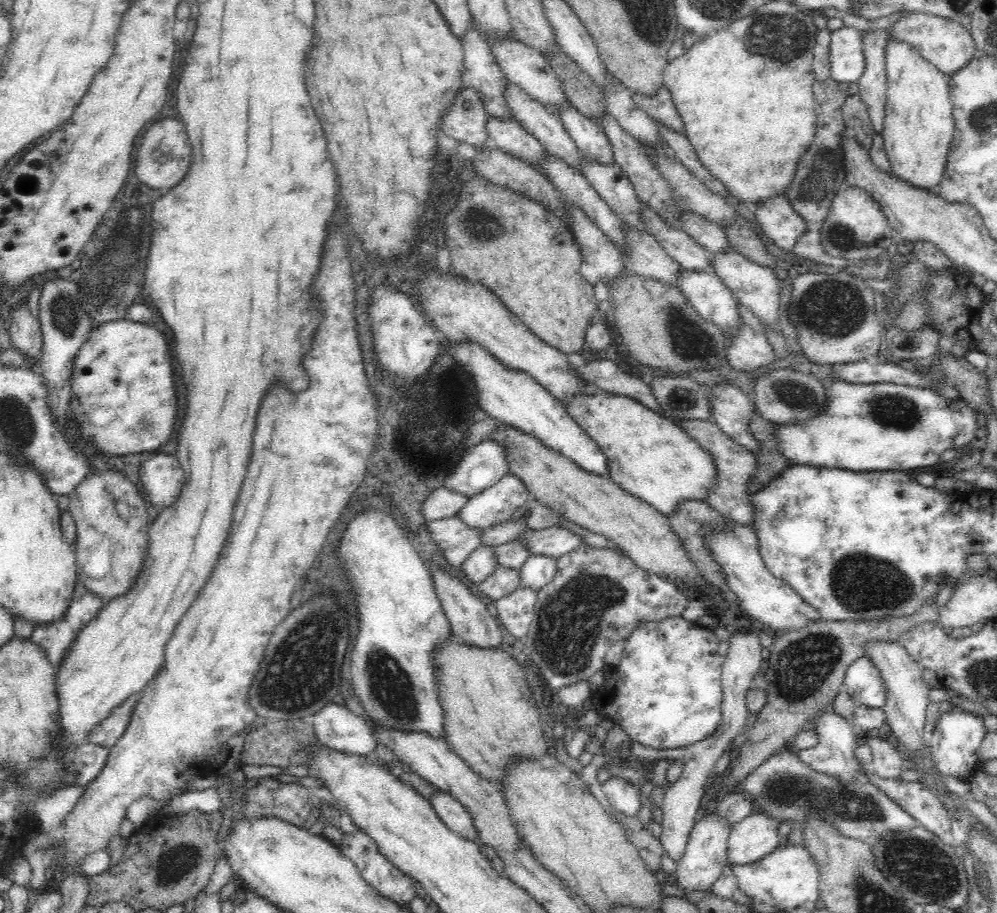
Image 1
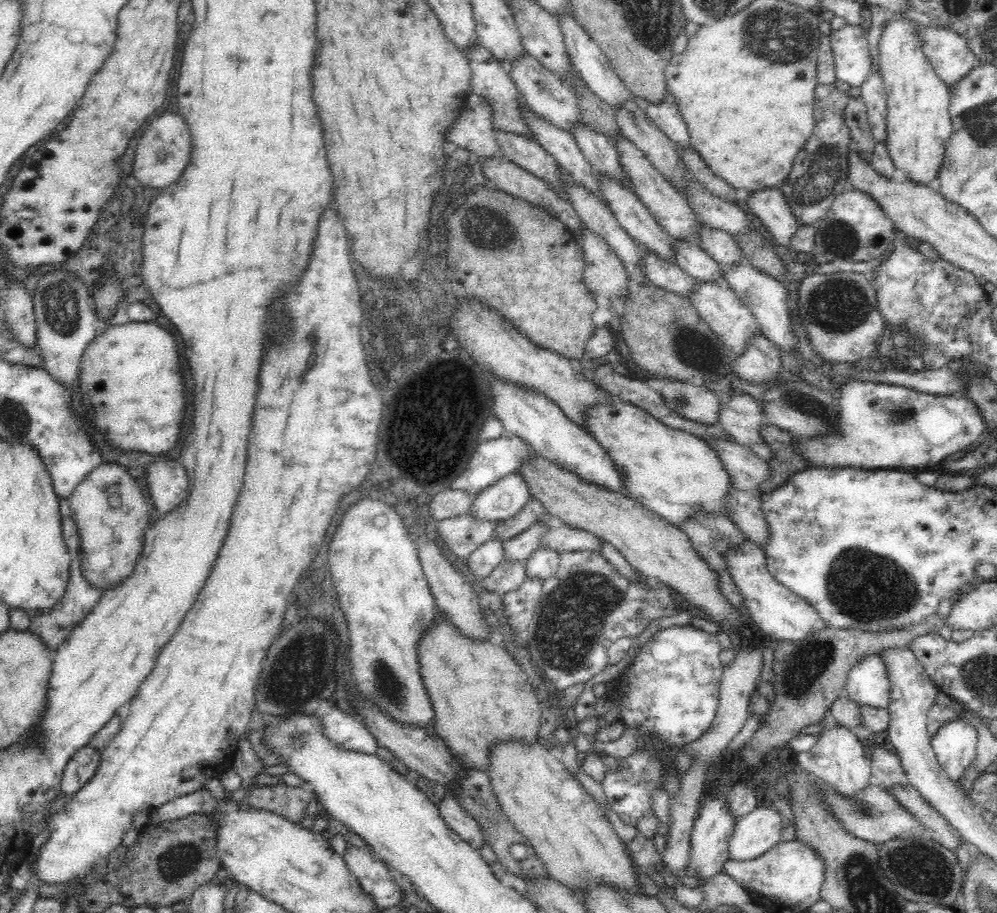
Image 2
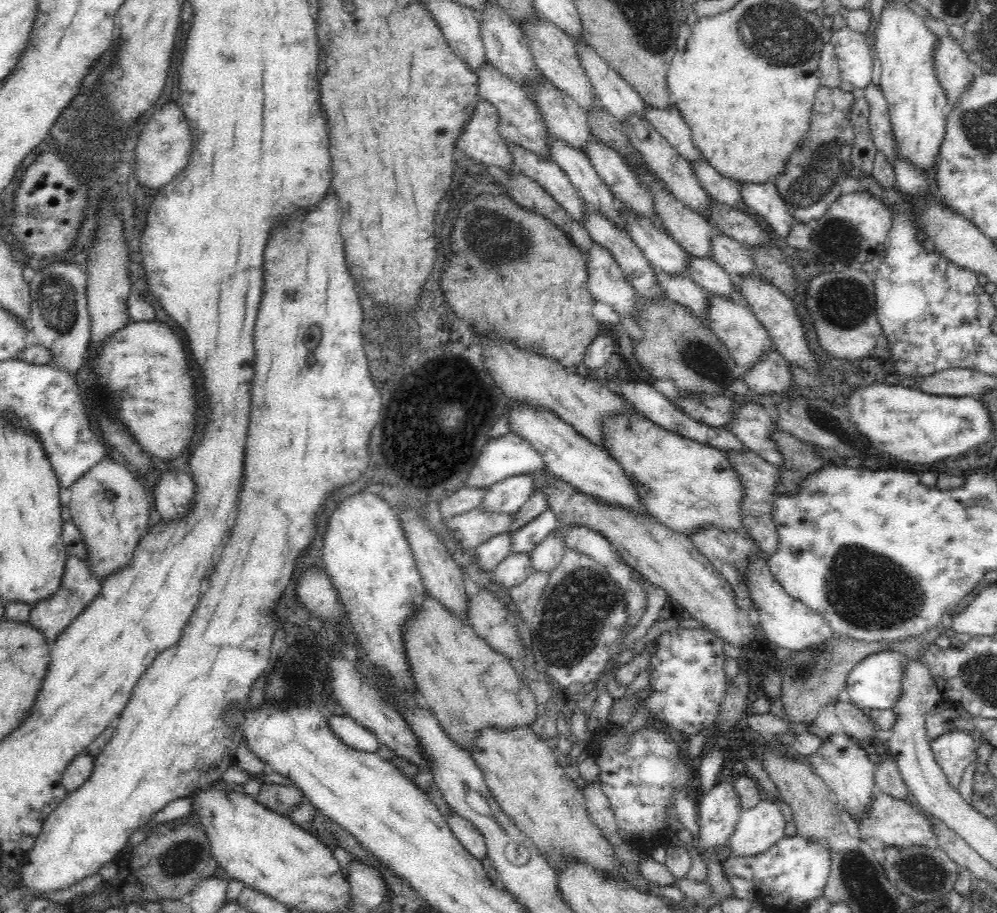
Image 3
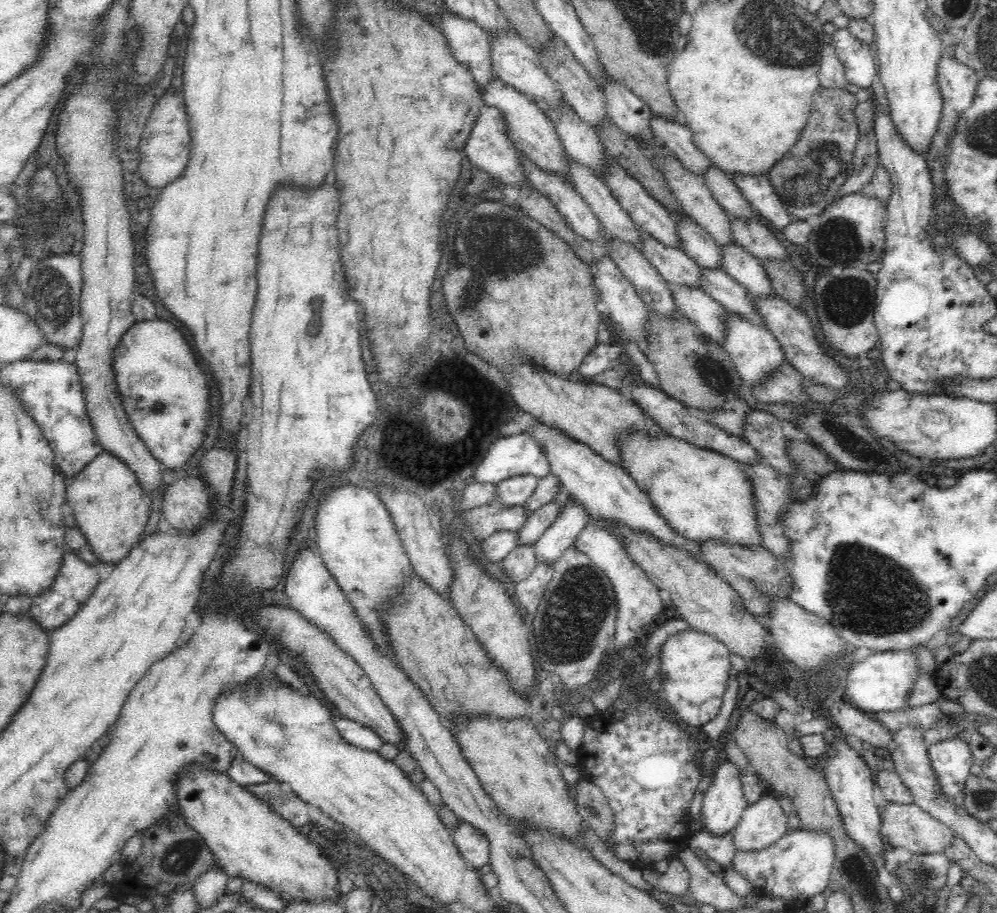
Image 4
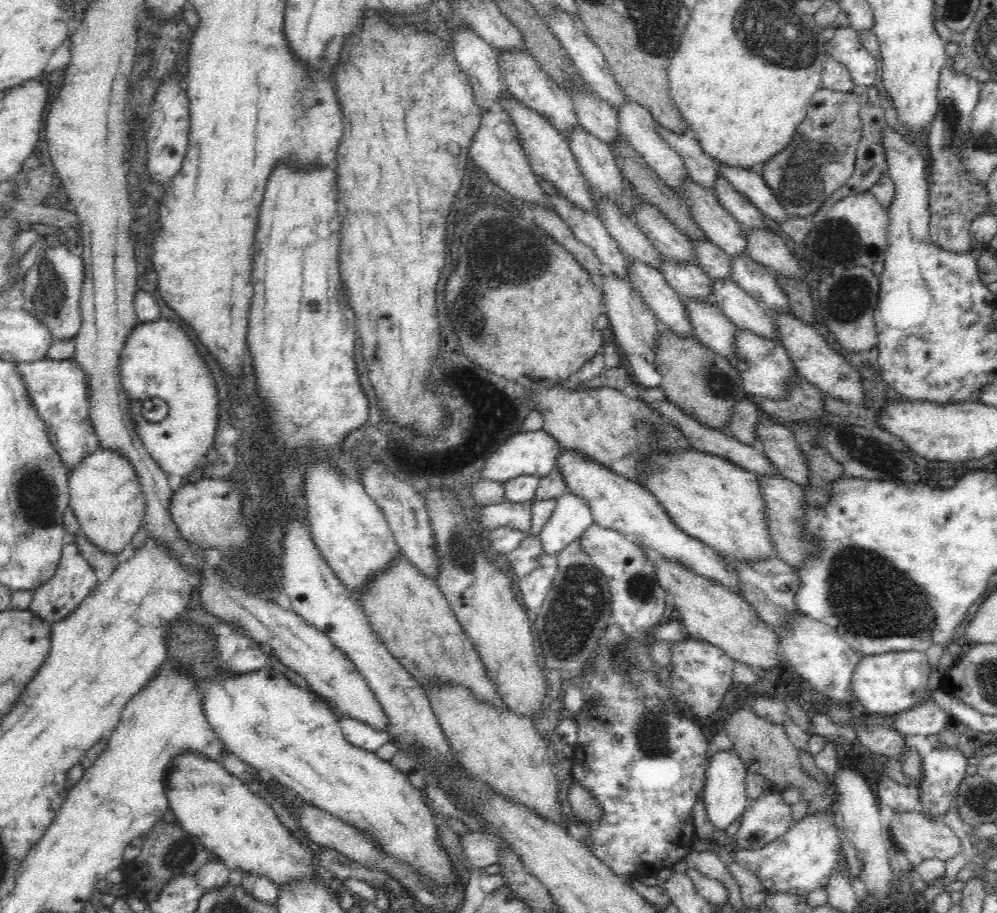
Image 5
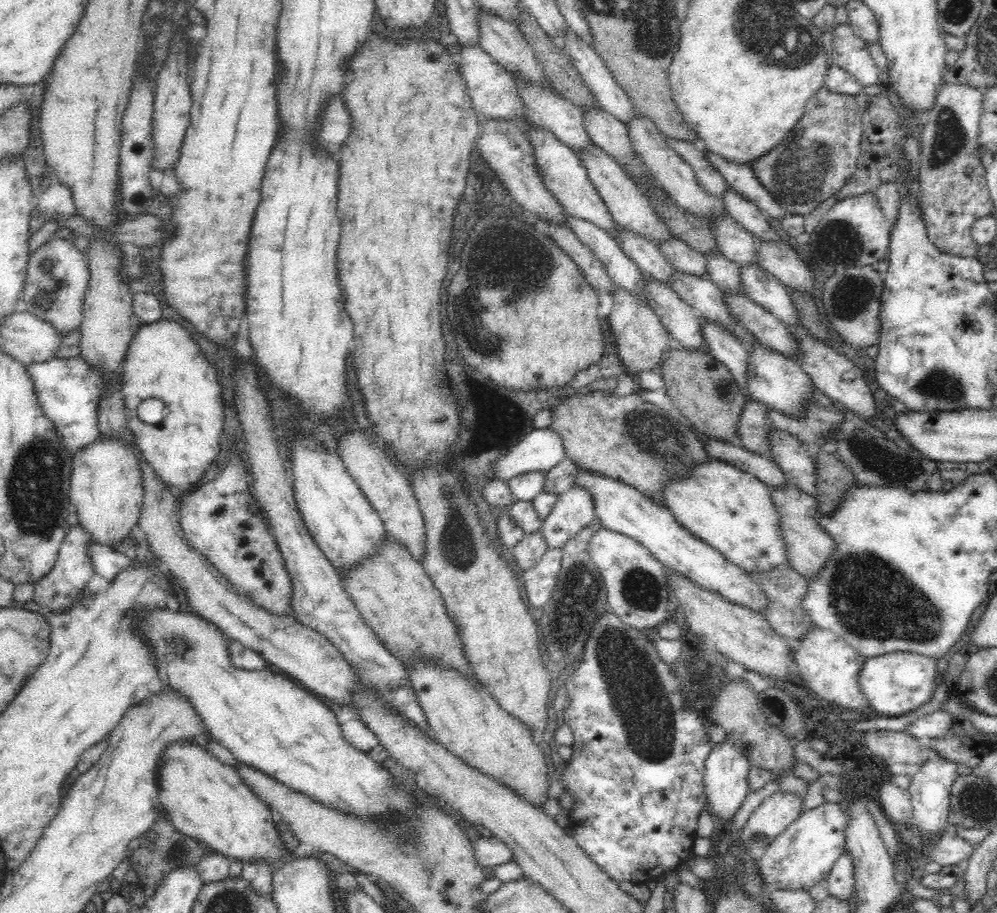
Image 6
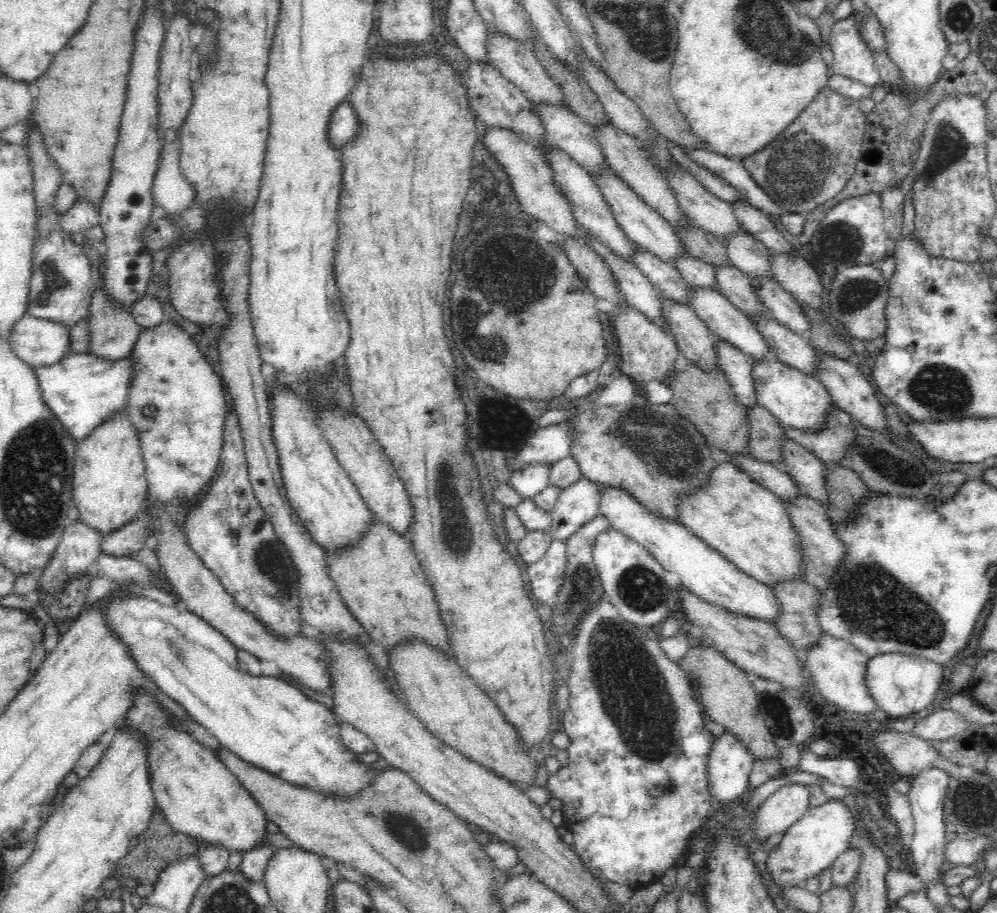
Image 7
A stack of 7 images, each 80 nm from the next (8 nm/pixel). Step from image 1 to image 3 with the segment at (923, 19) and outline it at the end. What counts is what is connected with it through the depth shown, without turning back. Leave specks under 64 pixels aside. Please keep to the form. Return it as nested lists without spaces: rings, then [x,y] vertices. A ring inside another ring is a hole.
[[[940,38],[934,50],[934,67],[936,67],[936,75],[939,84],[944,89],[947,97],[948,109],[954,110],[960,102],[960,98],[964,96],[966,89],[972,86],[972,80],[981,72],[981,67],[971,62],[967,55],[962,51],[961,44],[952,38]]]

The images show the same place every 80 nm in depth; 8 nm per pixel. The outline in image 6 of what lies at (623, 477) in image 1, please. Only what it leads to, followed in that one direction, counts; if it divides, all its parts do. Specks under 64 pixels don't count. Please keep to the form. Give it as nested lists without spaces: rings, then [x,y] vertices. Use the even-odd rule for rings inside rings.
[[[710,458],[692,467],[687,477],[668,483],[663,490],[663,502],[688,532],[718,550],[745,573],[752,576],[782,566],[792,568],[786,553],[786,538],[780,531],[780,515],[769,488],[749,472]]]

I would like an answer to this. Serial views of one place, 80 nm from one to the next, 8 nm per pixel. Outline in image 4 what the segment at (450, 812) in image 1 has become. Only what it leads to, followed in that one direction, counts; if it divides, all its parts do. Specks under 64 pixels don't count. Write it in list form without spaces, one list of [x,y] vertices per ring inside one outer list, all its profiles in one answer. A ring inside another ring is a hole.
[[[467,822],[458,824],[451,833],[465,864],[481,868],[490,862],[490,845],[485,834]]]

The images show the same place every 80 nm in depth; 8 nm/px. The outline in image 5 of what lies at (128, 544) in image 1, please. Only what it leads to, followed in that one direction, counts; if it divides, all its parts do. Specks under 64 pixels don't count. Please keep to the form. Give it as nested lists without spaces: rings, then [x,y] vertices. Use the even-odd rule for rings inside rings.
[[[98,446],[69,472],[69,506],[88,541],[106,553],[121,553],[143,524],[144,493],[130,461],[117,450]]]

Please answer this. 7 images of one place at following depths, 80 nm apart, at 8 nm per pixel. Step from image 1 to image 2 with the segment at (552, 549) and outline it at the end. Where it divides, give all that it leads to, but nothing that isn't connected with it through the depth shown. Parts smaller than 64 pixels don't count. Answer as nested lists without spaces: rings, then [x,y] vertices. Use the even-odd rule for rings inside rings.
[[[570,527],[552,528],[542,537],[542,547],[554,549],[558,553],[564,552],[592,552],[601,555],[602,538],[590,532]]]

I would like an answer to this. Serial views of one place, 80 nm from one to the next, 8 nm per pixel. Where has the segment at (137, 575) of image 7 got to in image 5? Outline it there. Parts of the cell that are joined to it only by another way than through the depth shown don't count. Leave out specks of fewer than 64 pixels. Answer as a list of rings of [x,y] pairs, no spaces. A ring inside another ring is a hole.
[[[81,529],[78,531],[80,532],[74,535],[76,536],[74,543],[80,548],[80,555],[86,558],[86,561],[92,566],[97,577],[97,585],[100,585],[112,576],[112,573],[118,568],[119,564],[122,564],[120,563],[120,558],[118,558],[119,554],[102,551],[100,547],[96,547],[96,545],[88,541],[88,537],[86,537],[86,534],[83,534]]]

